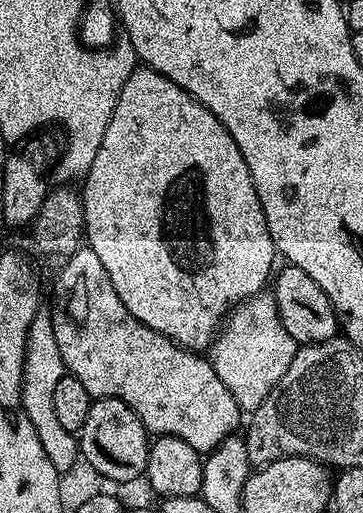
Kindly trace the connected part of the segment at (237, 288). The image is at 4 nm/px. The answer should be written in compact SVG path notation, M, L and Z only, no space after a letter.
M138 67L130 79L126 79L118 95L118 103L114 103L114 115L110 115L106 135L102 135L102 147L98 147L98 155L94 155L94 163L90 163L90 171L83 178L83 185L86 245L94 251L94 255L98 255L98 259L102 259L102 267L106 267L110 283L114 283L118 299L126 303L126 311L130 311L134 319L146 323L146 327L166 335L184 349L207 350L230 310L269 284L274 273L272 260L277 260L278 254L266 227L266 215L262 211L258 191L254 191L254 179L250 179L250 167L246 167L246 159L242 151L238 151L238 143L234 143L230 131L222 127L220 120L205 105L195 101L185 89L178 87L178 83L166 79L166 75L147 67Z

